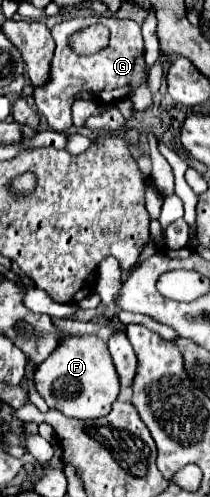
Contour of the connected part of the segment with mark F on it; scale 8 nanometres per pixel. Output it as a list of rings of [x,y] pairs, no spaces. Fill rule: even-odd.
[[[92,335],[72,337],[60,345],[60,349],[36,367],[34,385],[50,409],[58,409],[74,419],[96,419],[108,415],[120,389],[118,373],[112,365],[106,343]]]

